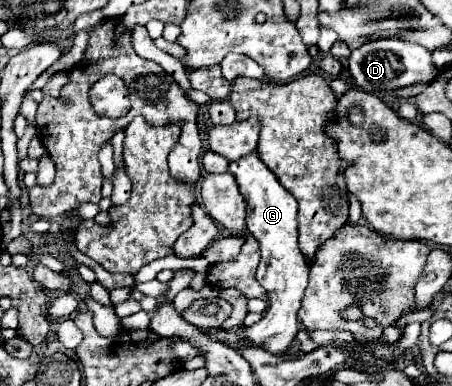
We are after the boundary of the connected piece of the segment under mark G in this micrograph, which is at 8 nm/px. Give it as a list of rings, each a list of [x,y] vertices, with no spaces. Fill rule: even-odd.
[[[257,152],[231,162],[229,172],[235,176],[239,190],[247,202],[247,230],[261,246],[261,262],[257,266],[257,282],[269,294],[269,308],[263,318],[243,332],[249,345],[260,346],[263,350],[283,356],[293,342],[297,326],[297,310],[307,288],[307,260],[297,246],[297,200],[287,188],[275,178],[275,174],[257,158]]]

